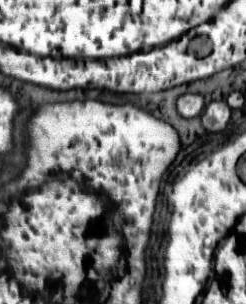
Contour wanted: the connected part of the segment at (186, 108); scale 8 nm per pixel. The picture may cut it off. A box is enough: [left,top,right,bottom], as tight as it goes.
[177,94,203,118]

